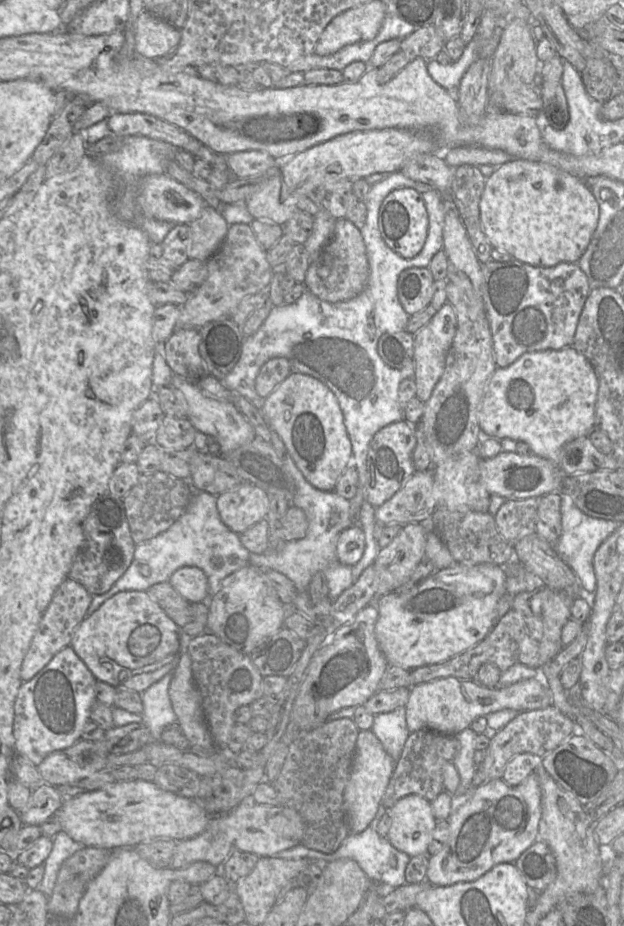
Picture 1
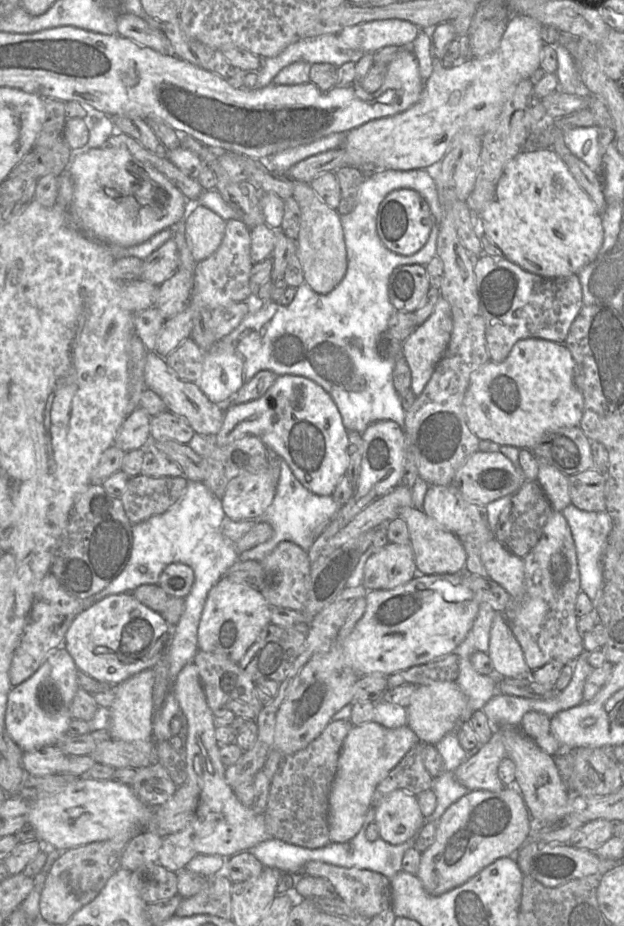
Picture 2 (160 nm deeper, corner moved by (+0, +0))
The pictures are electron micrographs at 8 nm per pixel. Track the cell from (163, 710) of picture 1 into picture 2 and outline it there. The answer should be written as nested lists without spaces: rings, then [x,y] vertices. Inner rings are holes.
[[[188,480],[185,492],[167,511],[132,525],[132,548],[123,570],[102,591],[88,598],[91,599],[91,603],[95,603],[109,595],[132,593],[144,584],[158,584],[161,572],[171,563],[179,562],[192,568],[194,583],[189,594],[184,598],[183,613],[177,625],[172,628],[171,641],[166,649],[170,692],[167,693],[162,707],[154,712],[152,720],[153,739],[168,741],[172,737],[171,719],[175,716],[180,717],[182,727],[178,734],[182,740],[182,750],[178,752],[182,754],[188,724],[172,693],[172,684],[181,669],[193,662],[199,650],[198,627],[209,591],[224,576],[228,568],[239,559],[235,543],[222,534],[221,523],[224,518],[221,500],[202,482]]]

